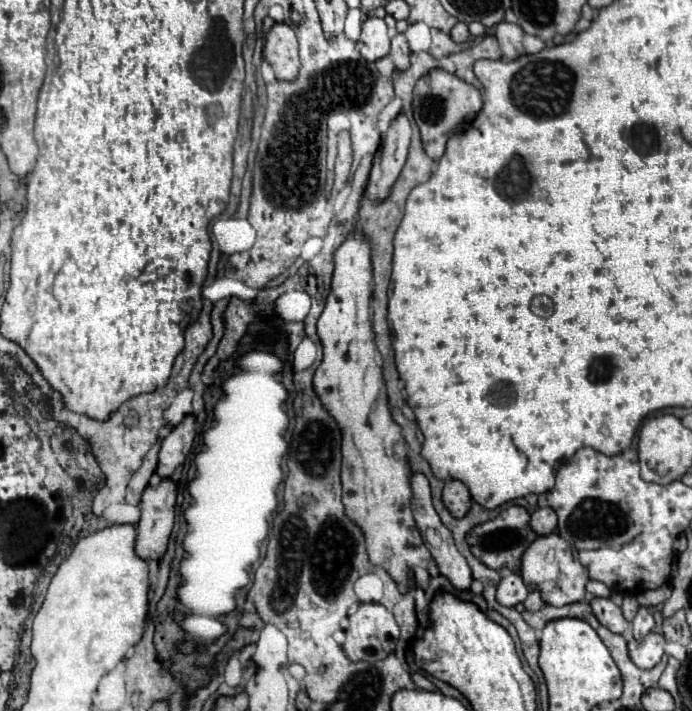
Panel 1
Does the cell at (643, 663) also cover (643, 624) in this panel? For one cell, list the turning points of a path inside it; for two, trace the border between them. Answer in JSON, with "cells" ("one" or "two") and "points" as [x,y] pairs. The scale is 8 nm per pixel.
{"cells":"two","points":[[632,638],[636,638],[637,640],[644,639],[644,637],[648,635],[648,633],[651,633],[653,630],[656,630]]}

